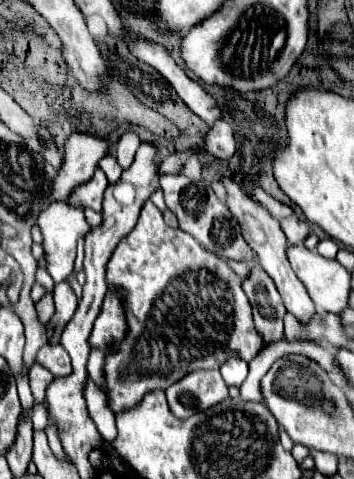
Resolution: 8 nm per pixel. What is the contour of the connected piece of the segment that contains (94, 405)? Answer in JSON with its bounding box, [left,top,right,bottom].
[84,379,117,442]

